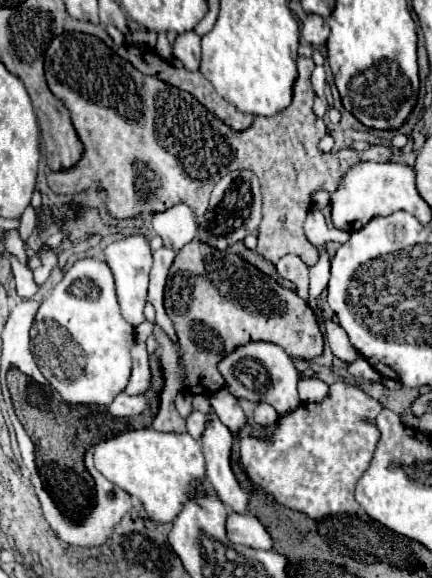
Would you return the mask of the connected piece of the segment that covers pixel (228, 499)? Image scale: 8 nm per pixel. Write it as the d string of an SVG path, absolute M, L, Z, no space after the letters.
M216 417L206 421L202 433L202 449L206 457L206 479L216 489L220 501L230 505L232 511L244 513L248 505L248 495L240 489L232 469L230 469L230 447L232 433L230 429Z

